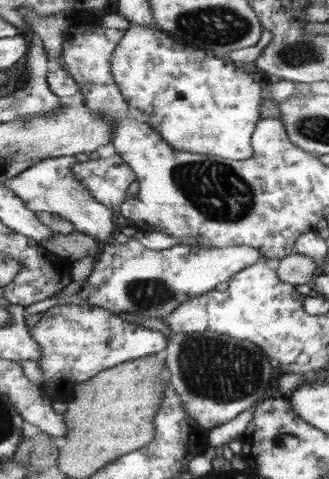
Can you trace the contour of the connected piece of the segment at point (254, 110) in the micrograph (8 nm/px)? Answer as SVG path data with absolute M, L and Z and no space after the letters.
M130 25L111 58L112 72L127 103L152 125L172 147L196 154L248 160L255 155L252 138L263 118L262 85L248 72L223 60L216 53L179 42L156 26Z

